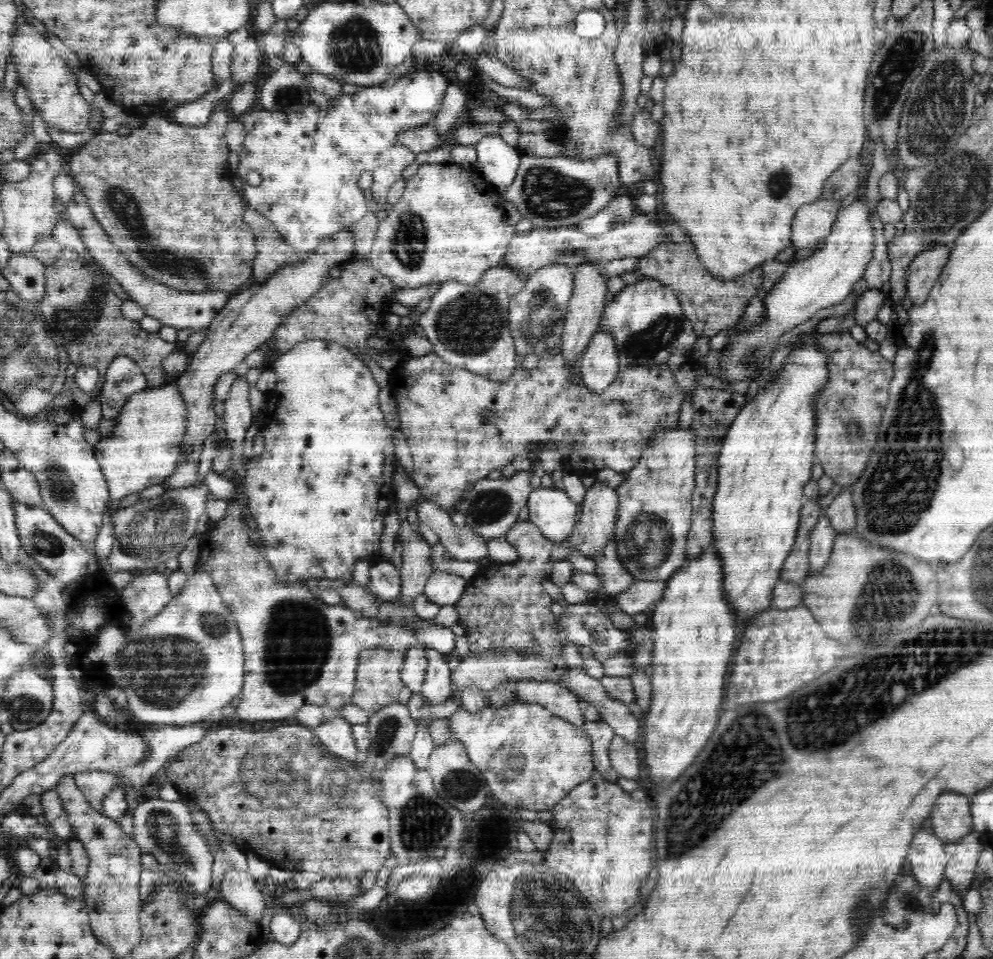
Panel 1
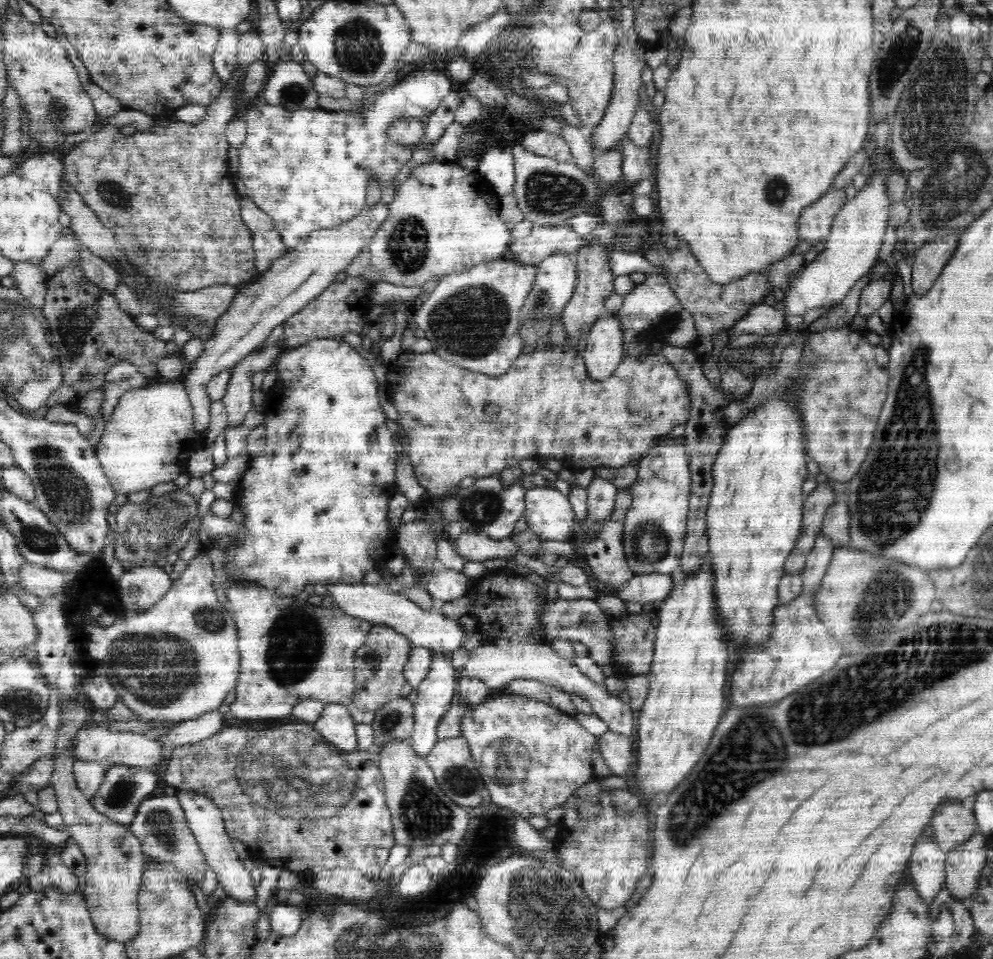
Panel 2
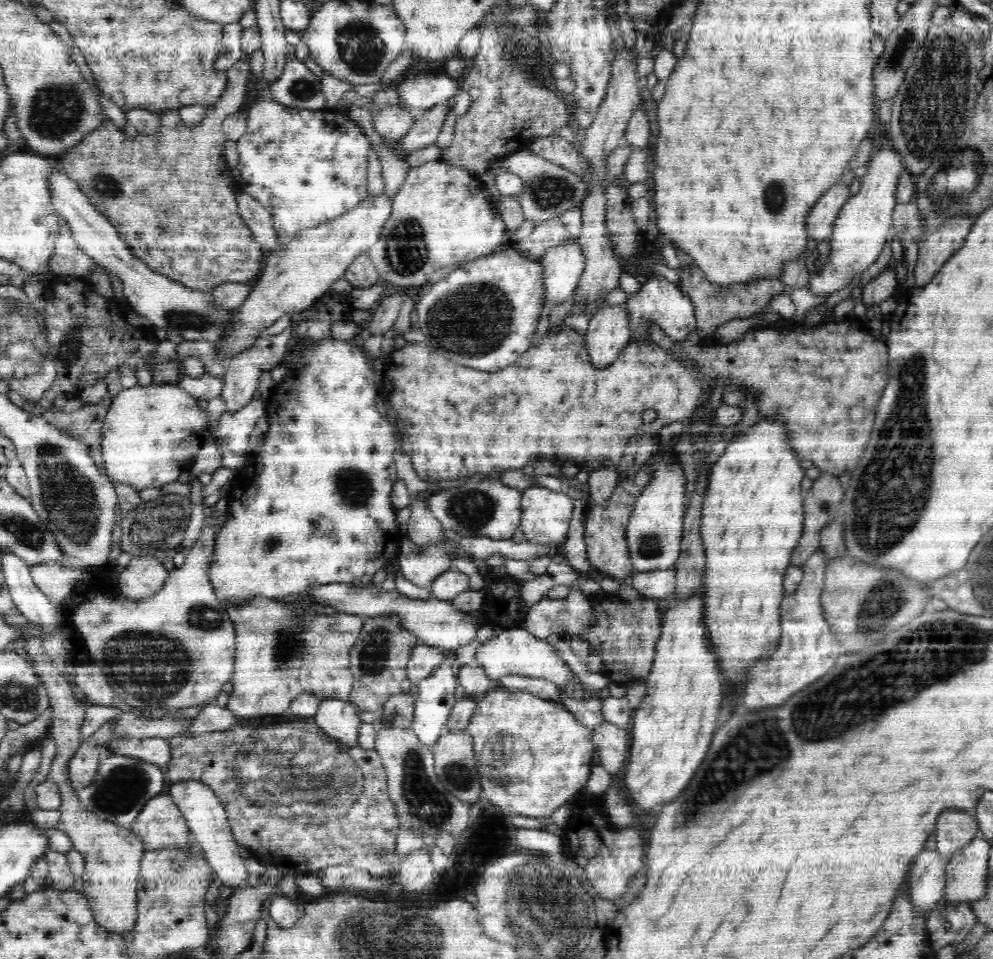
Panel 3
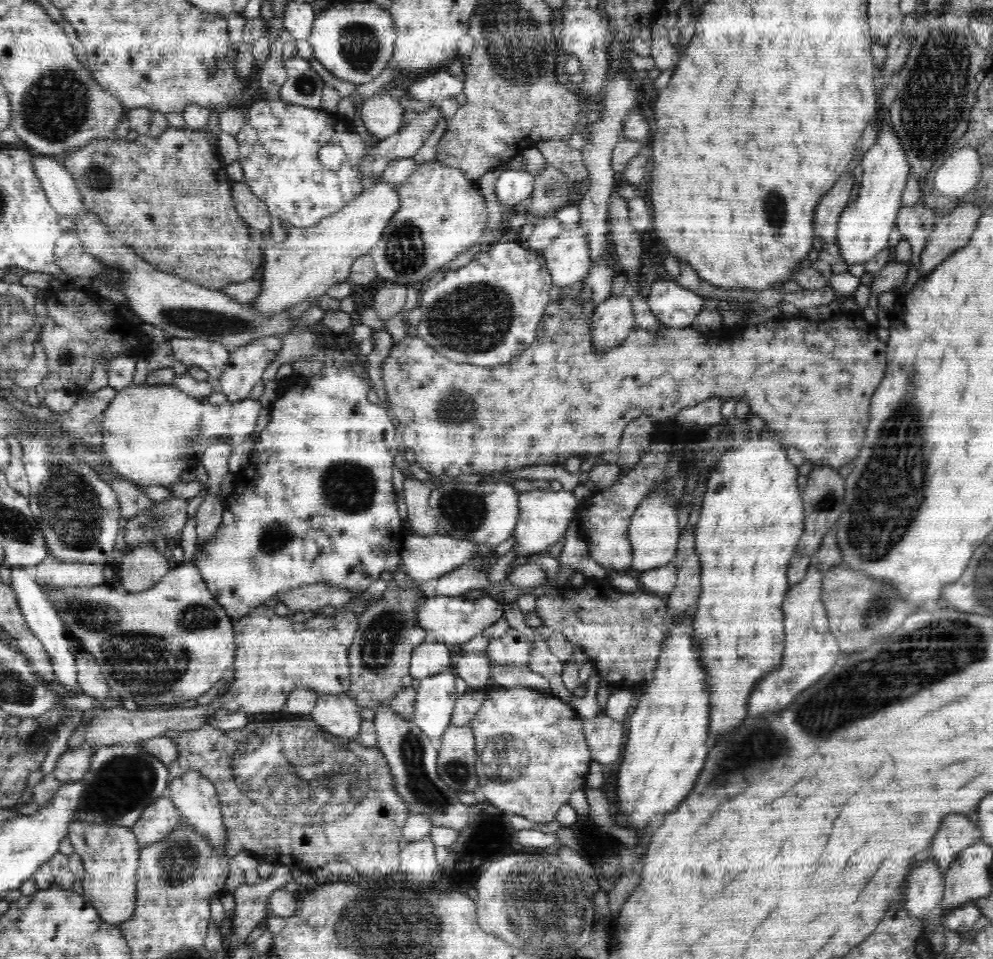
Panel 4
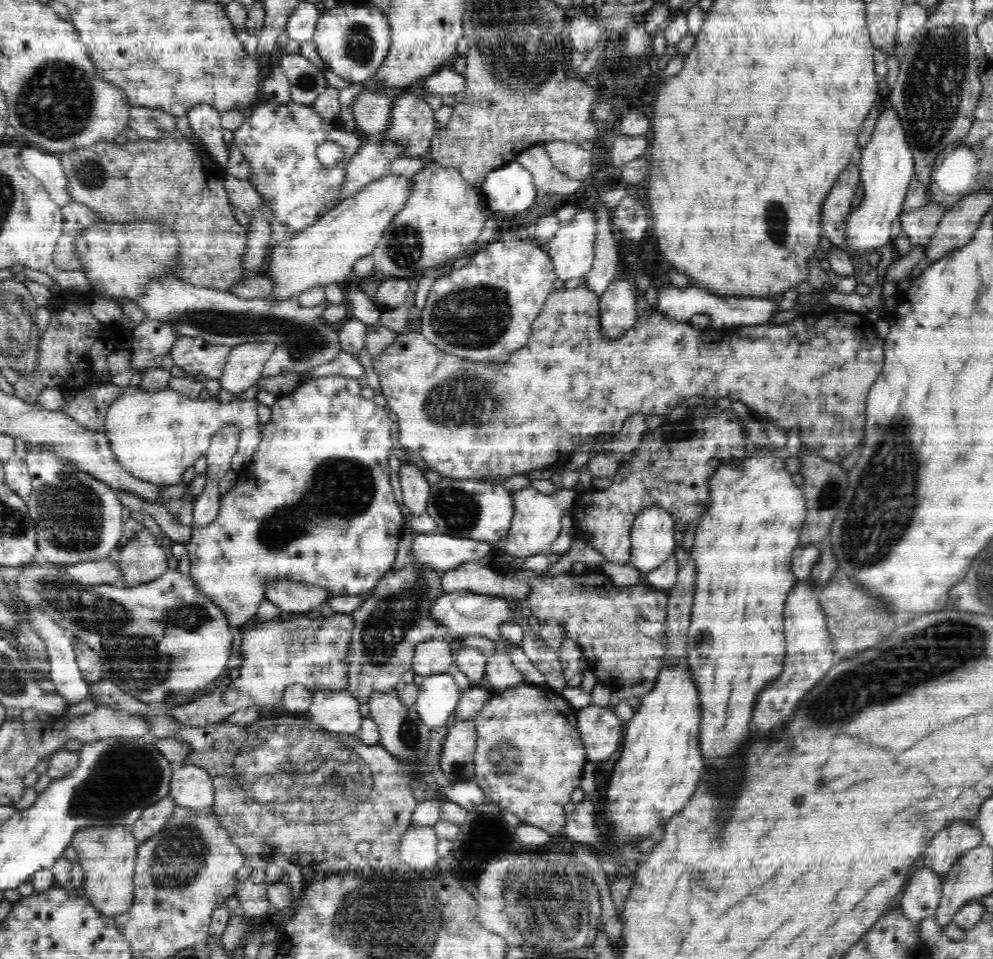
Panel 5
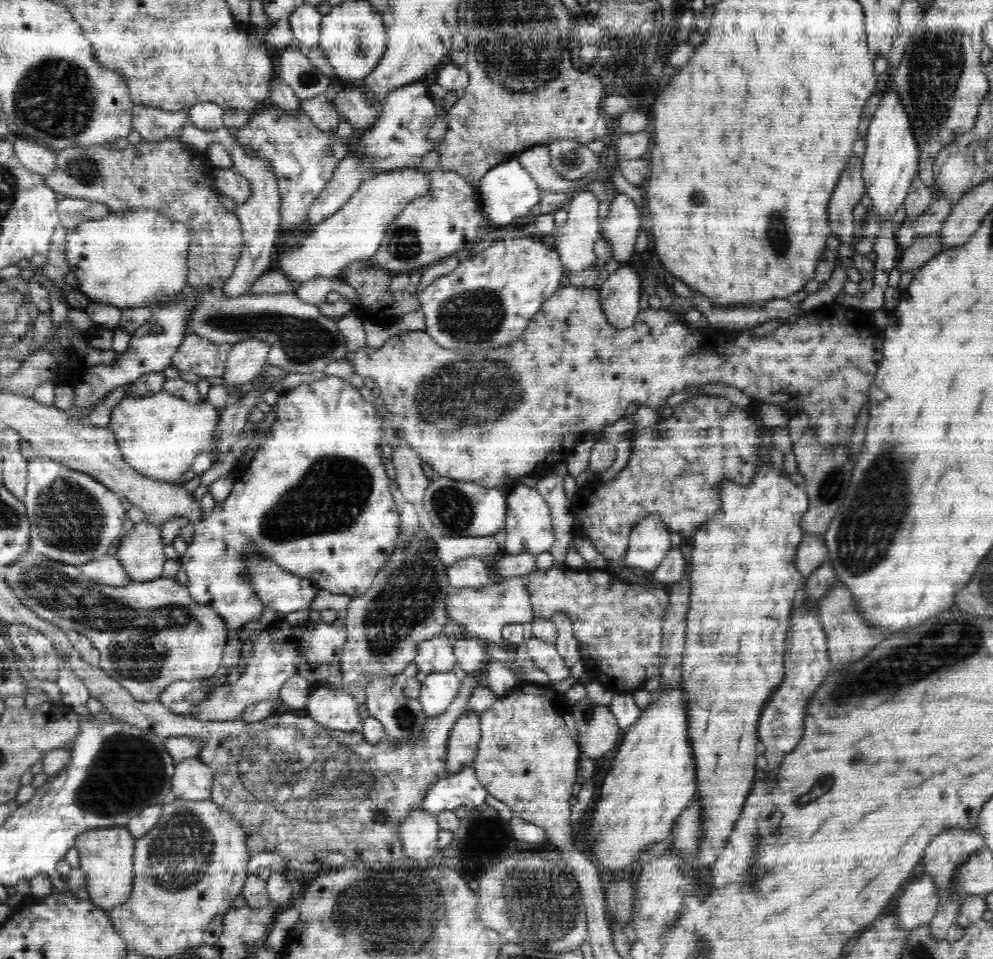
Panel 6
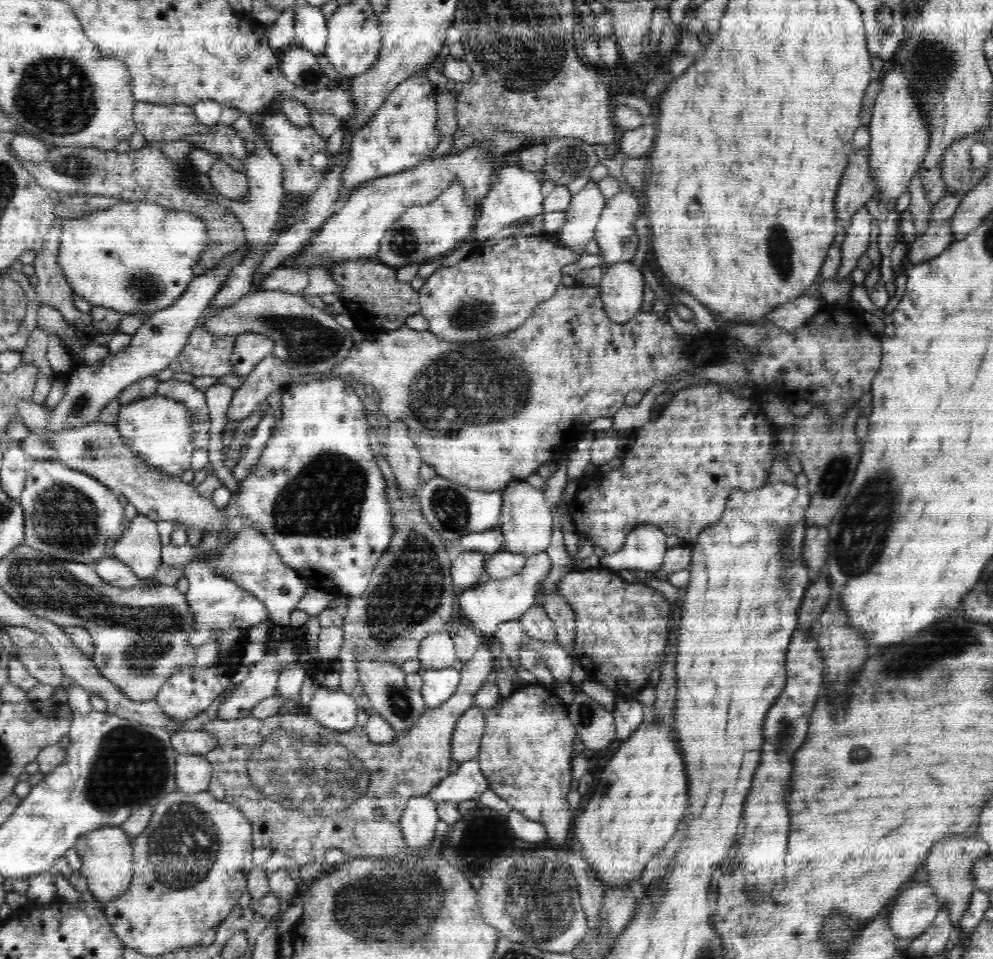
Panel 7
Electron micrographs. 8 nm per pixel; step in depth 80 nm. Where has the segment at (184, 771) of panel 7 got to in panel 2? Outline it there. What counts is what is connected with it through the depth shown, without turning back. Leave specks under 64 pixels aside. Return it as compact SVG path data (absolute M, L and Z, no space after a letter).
M175 790L181 808L184 810L188 826L194 833L200 851L206 857L208 868L214 870L217 874L222 890L231 896L234 900L240 902L250 902L256 899L256 889L252 885L250 873L241 863L241 859L232 847L232 841L224 828L224 819L222 811L214 805L214 803L203 794L198 794L193 790Z

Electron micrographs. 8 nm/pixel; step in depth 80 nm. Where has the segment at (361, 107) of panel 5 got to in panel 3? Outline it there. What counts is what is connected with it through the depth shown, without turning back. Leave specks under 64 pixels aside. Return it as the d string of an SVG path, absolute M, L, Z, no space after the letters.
M388 106L373 116L373 120L378 134L392 143L408 134L417 120L417 114L398 106Z

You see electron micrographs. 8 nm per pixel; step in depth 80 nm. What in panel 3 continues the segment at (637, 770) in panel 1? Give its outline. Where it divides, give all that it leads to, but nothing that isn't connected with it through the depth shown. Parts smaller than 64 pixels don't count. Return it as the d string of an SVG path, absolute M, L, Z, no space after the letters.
M606 720L592 730L592 743L600 757L600 764L611 775L620 773L625 767L627 748L630 748L628 742L630 740L625 729Z

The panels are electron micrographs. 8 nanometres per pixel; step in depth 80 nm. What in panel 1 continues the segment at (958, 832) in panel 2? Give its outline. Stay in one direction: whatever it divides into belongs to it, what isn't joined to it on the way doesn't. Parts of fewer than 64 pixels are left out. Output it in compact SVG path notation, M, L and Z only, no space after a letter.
M942 796L934 806L931 828L942 839L943 846L956 843L973 830L971 804L967 796Z

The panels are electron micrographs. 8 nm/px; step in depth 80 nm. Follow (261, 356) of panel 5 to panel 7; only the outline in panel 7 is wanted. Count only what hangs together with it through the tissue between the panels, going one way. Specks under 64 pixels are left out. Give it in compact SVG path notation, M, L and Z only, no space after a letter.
M247 333L237 336L232 354L232 376L246 378L262 358L273 349L273 342L264 335Z

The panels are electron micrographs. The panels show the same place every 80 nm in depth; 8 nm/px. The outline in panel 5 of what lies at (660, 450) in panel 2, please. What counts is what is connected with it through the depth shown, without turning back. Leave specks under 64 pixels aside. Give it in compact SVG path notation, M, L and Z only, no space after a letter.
M650 507L634 519L631 528L630 564L645 573L660 567L676 551L674 519L658 507Z

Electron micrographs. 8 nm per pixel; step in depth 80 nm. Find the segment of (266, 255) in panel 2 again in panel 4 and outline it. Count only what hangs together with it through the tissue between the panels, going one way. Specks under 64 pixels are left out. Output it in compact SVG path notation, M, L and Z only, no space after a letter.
M232 182L232 199L241 219L252 228L260 230L267 240L270 239L270 213L266 203L254 195L242 182Z

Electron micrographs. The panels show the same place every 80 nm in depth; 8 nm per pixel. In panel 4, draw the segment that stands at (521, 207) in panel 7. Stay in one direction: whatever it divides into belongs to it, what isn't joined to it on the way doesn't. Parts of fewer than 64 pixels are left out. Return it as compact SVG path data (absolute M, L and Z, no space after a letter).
M508 170L500 176L496 195L502 204L510 208L526 200L534 192L534 176L530 172Z

